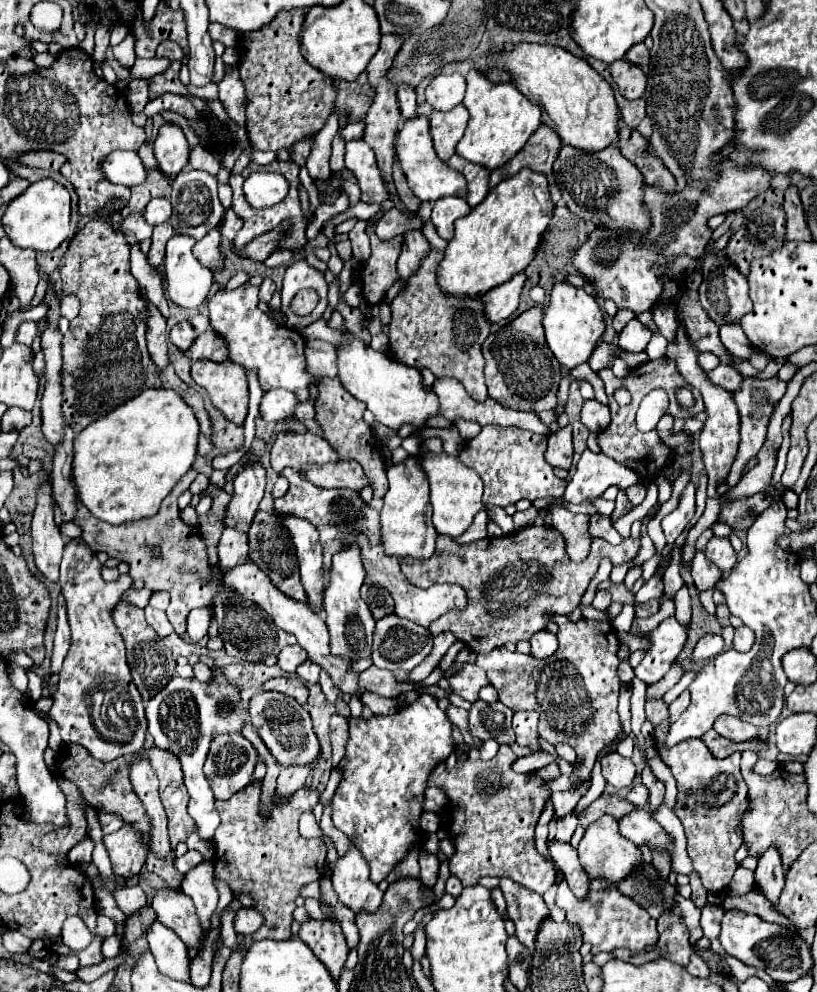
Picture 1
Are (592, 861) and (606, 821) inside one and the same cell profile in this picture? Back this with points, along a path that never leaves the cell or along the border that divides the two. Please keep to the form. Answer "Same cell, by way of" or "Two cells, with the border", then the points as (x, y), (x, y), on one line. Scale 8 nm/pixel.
Same cell, by way of (606, 842)

